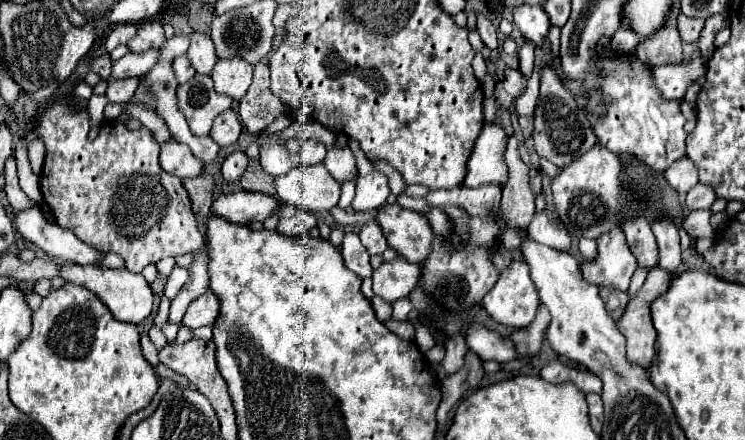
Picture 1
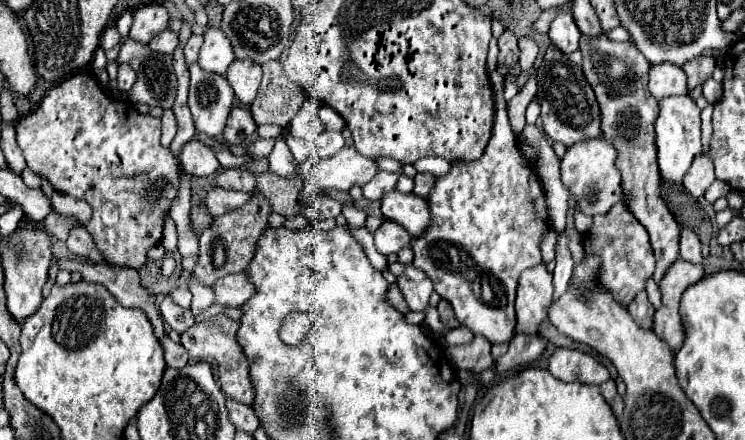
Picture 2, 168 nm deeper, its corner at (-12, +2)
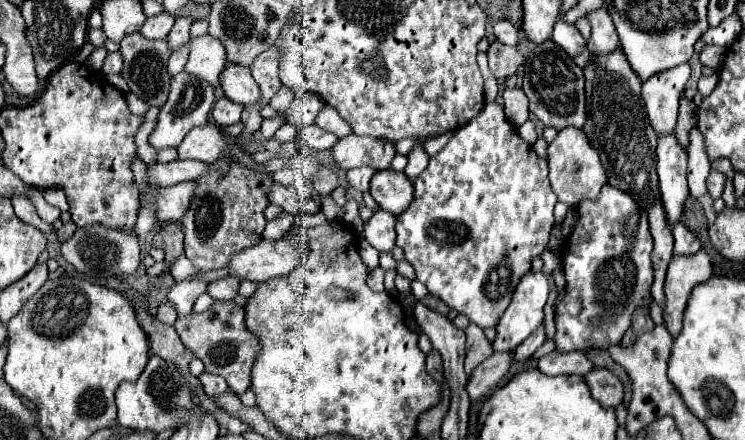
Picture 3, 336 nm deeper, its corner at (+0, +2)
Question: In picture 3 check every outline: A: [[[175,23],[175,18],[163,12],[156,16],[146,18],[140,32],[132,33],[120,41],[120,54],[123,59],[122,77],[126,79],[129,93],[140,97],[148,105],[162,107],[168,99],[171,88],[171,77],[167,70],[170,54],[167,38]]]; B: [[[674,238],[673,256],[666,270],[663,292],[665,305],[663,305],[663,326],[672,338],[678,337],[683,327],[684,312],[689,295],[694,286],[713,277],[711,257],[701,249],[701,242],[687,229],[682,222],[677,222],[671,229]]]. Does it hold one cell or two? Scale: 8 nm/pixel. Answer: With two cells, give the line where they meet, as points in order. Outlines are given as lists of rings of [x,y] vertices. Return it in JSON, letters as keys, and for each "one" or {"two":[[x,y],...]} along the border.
{"A":{"two":[[139,33],[151,40],[166,40]]},"B":{"two":[[700,248],[688,255],[673,254]]}}

